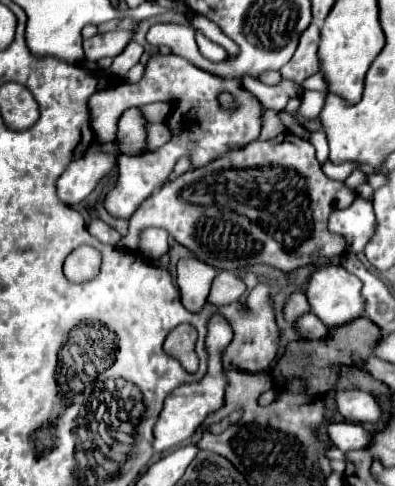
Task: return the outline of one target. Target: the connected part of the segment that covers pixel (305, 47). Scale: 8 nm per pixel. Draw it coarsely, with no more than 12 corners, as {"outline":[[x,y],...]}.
{"outline":[[310,24],[298,50],[280,70],[282,78],[304,84],[320,72],[320,26]]}

